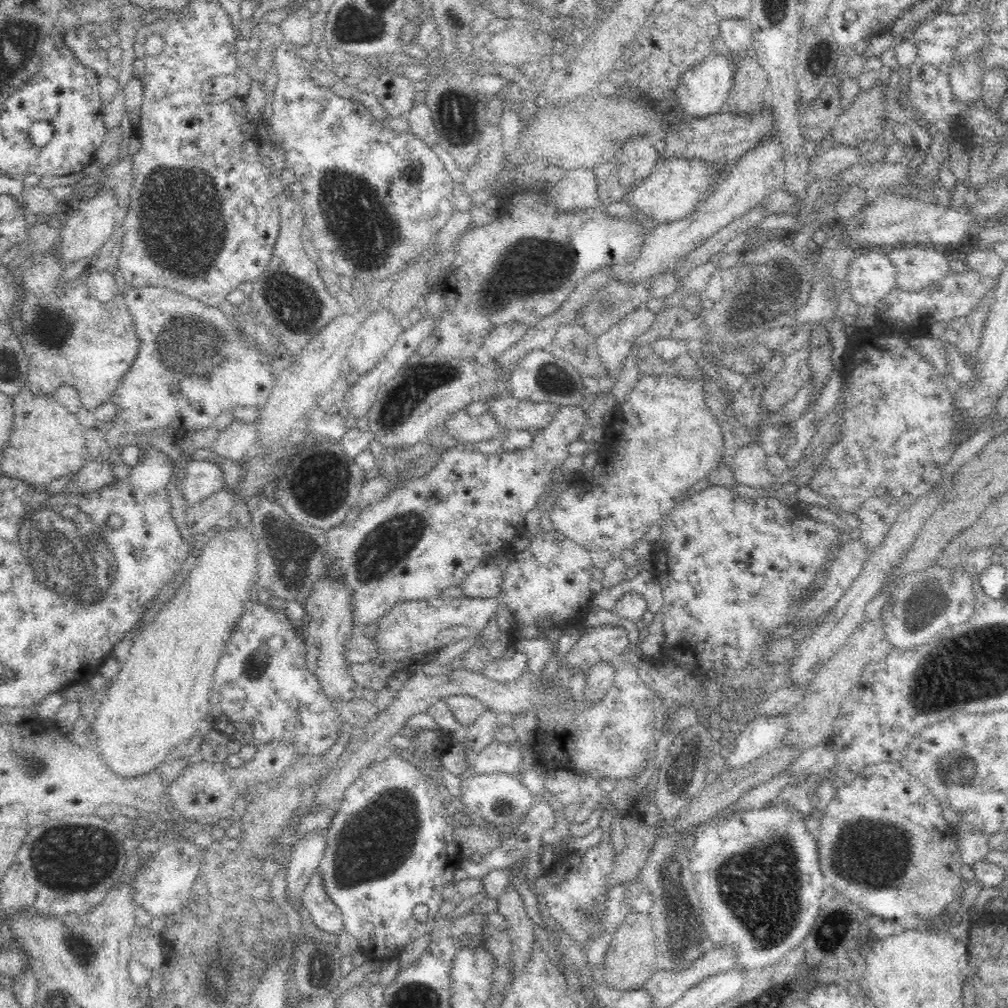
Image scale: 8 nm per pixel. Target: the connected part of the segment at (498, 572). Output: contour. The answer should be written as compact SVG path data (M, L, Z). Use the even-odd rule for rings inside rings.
M480 564L461 584L462 595L488 600L501 590L504 571L496 565Z

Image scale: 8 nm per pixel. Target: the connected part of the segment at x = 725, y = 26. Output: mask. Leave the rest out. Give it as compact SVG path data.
M747 18L721 19L719 22L719 34L724 44L735 55L749 57L752 52L753 32Z

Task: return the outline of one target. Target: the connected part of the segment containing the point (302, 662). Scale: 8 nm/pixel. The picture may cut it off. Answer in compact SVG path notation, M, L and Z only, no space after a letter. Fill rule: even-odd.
M255 594L244 602L244 614L234 626L214 672L205 725L241 745L254 744L258 747L274 739L288 741L296 747L298 757L320 756L330 750L330 746L339 738L338 730L343 724L340 724L340 716L336 714L330 698L324 694L321 683L306 666L305 641L296 629L286 619L284 607L275 605L268 598Z

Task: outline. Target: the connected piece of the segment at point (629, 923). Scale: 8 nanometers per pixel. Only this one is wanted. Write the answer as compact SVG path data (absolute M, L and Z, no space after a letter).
M636 912L628 913L627 917L617 926L610 946L605 951L601 970L603 972L601 986L622 991L636 990L644 986L658 970L655 934L650 915Z

